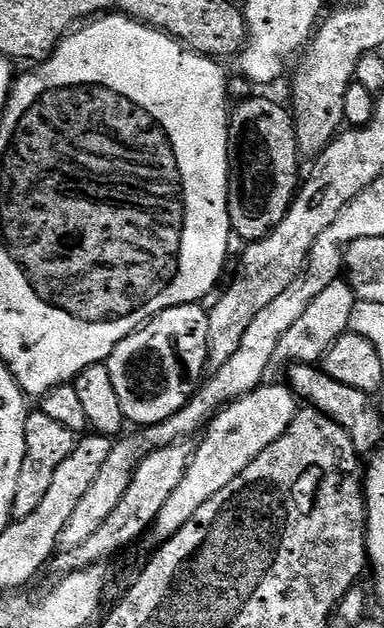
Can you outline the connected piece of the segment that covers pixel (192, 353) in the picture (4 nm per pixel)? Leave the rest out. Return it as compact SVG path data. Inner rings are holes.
M198 304L168 308L154 315L145 326L138 327L133 334L114 346L114 351L105 364L108 372L112 372L112 385L116 387L120 408L124 408L127 423L134 425L135 422L135 427L145 428L167 422L169 418L176 416L176 412L183 410L198 393L210 360L210 315L205 309L201 310L202 308Z

